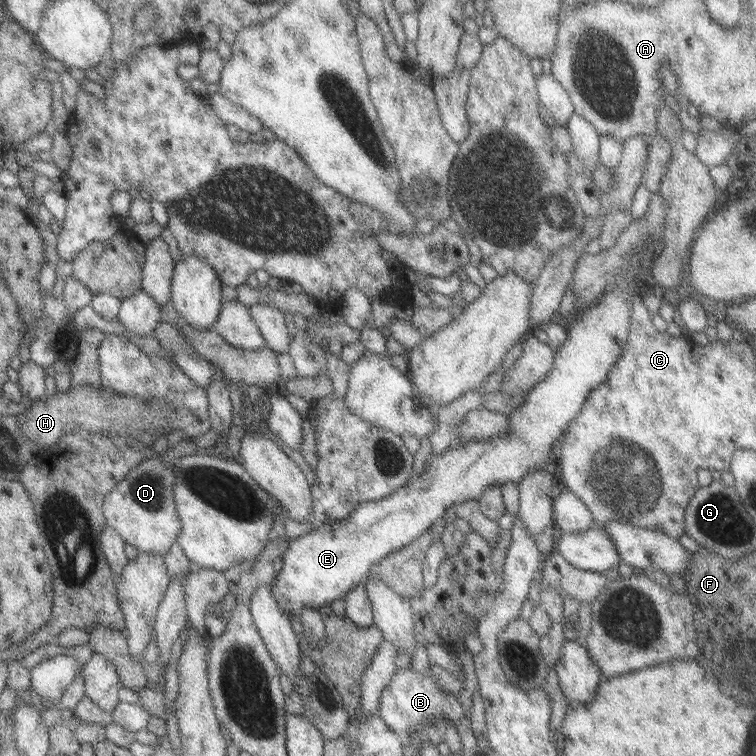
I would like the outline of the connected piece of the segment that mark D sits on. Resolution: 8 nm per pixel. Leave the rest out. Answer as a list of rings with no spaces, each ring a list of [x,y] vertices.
[[[158,457],[143,460],[105,496],[103,515],[105,523],[122,537],[125,544],[134,546],[139,552],[166,556],[170,546],[177,542],[182,524],[173,495],[174,462],[172,465],[164,465]]]

